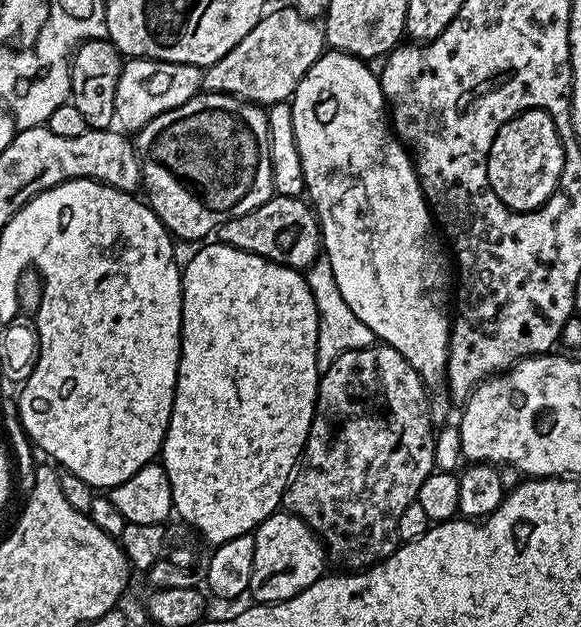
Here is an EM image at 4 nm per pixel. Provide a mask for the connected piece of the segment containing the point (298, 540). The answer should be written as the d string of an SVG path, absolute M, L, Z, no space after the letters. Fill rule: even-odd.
M278 509L266 517L254 532L254 569L250 572L248 595L256 603L280 603L314 585L326 571L323 543L304 521L292 512Z

